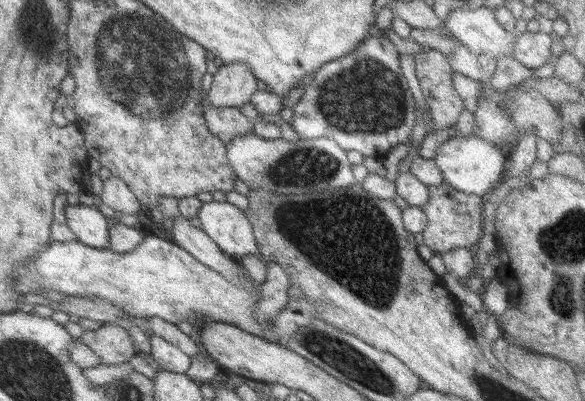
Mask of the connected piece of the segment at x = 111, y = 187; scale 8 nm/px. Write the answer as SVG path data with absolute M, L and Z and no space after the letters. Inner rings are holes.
M113 176L102 181L101 196L97 203L107 205L114 212L123 214L136 214L142 209L141 203L135 199L133 192L129 191L125 181Z

